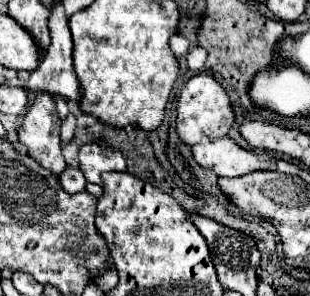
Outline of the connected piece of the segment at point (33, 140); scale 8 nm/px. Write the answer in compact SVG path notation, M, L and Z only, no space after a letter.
M50 94L36 96L36 102L28 108L24 122L18 128L18 136L20 136L20 142L28 148L28 156L34 158L40 166L48 168L54 174L60 174L66 168L64 156L60 152L60 116L56 112L56 106Z

